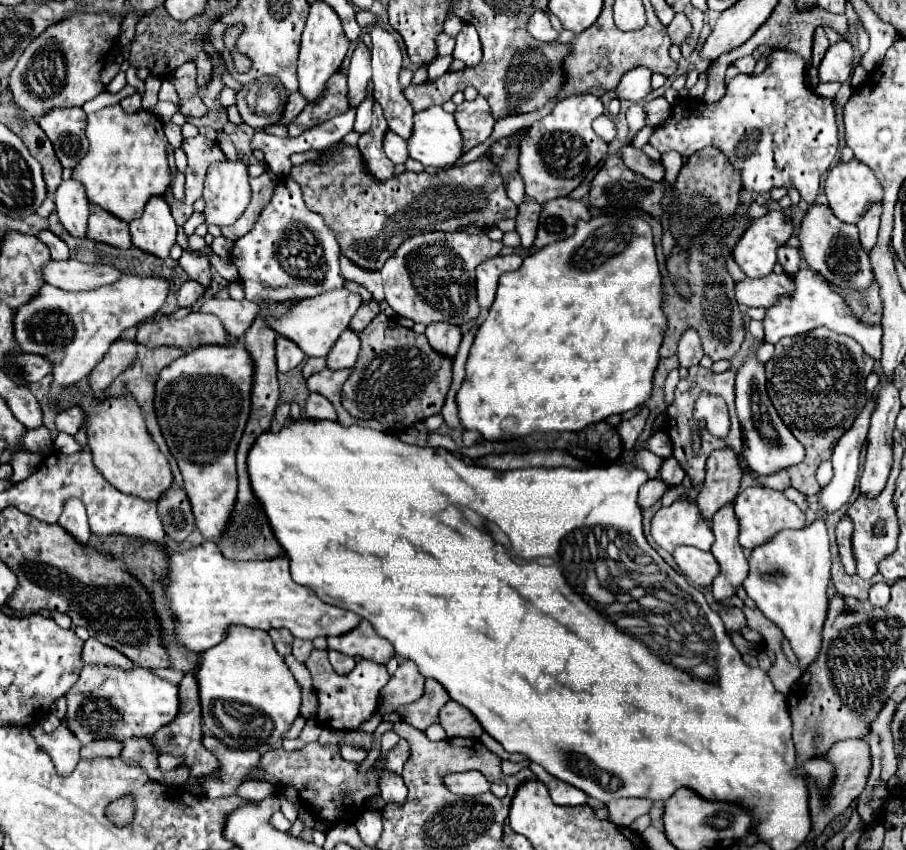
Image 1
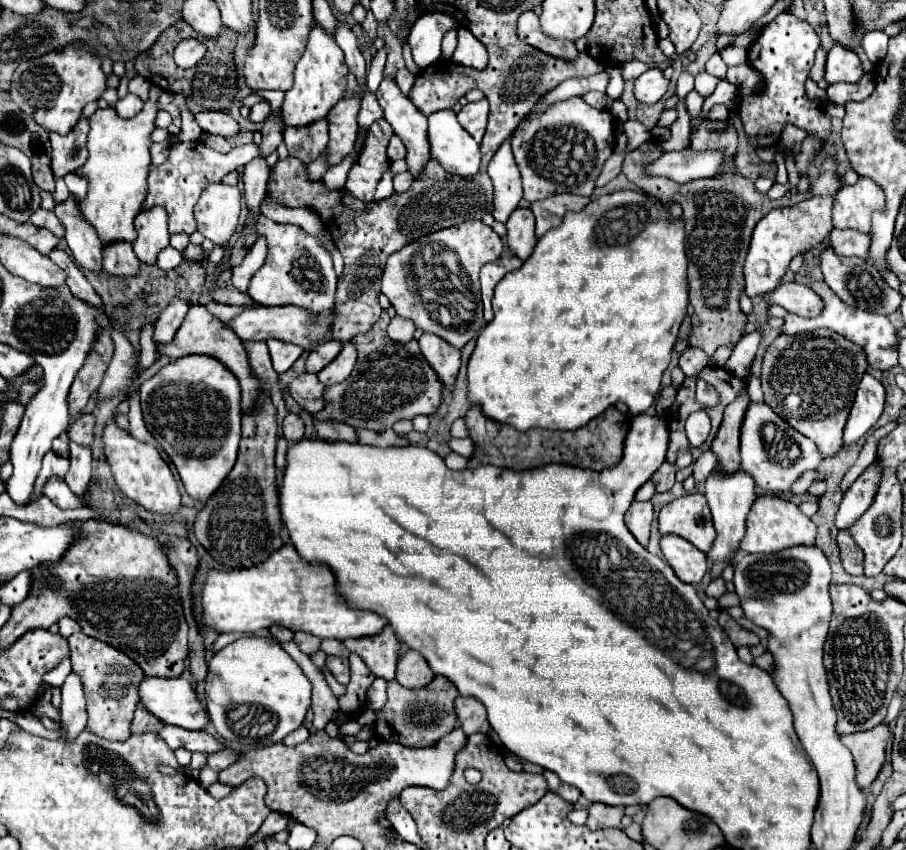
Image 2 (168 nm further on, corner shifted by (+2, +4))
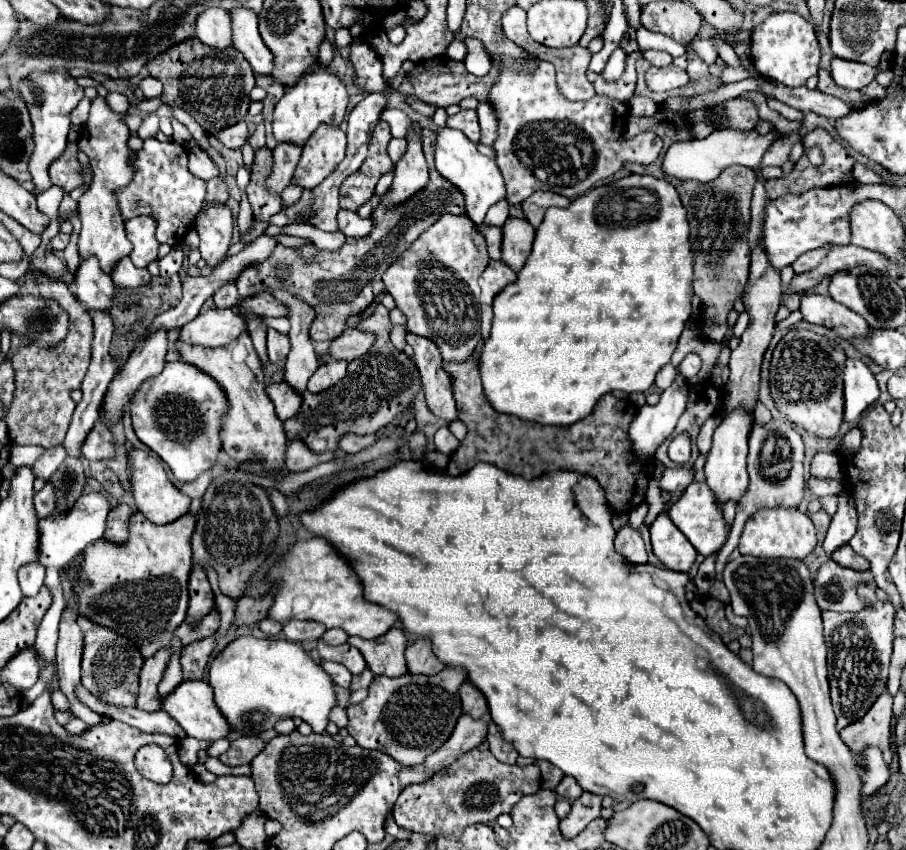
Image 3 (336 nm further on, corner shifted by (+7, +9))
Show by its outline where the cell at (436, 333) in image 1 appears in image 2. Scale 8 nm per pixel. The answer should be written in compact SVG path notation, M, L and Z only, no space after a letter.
M427 333L419 339L419 349L437 373L443 387L453 387L461 367L461 353L455 347L447 345L447 341L443 341L441 337Z

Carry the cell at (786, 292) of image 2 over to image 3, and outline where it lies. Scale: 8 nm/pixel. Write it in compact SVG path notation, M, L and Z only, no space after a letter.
M804 292L800 296L800 312L804 320L826 328L836 328L840 336L852 336L852 332L864 332L864 328L868 326L864 318L860 318L844 304L832 300L830 296Z

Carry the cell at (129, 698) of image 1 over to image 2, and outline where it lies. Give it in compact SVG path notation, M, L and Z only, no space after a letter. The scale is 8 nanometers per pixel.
M145 677L141 687L139 687L139 697L141 703L155 715L159 717L163 723L169 725L177 725L189 731L203 731L209 723L207 719L207 709L203 707L195 685L185 679L185 677L177 677L177 679L161 679L161 677Z

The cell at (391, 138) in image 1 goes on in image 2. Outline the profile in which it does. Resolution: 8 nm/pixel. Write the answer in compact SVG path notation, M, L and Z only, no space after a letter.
M397 135L391 137L391 141L389 141L389 149L387 149L387 155L389 155L391 161L405 159L405 145L403 145L403 141L401 141Z

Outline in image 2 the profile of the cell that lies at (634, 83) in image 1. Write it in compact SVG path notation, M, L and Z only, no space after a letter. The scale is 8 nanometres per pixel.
M649 69L635 81L635 97L641 103L657 103L669 89L671 79L663 75L661 69Z

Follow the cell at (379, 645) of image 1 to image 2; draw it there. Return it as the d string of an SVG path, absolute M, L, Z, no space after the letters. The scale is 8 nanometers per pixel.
M387 625L379 635L375 637L361 637L361 639L347 639L343 641L345 647L357 655L363 657L367 667L375 677L383 677L385 681L395 679L397 671L397 661L399 661L399 651L401 645L391 629Z

